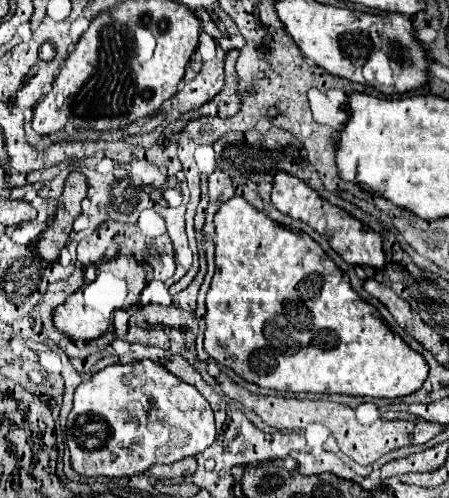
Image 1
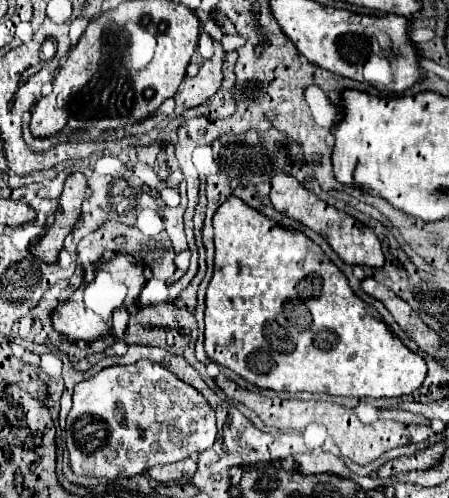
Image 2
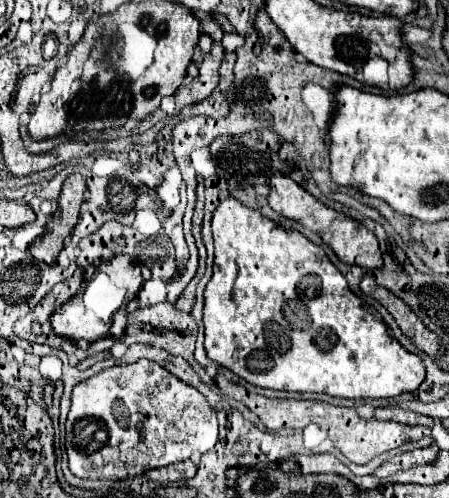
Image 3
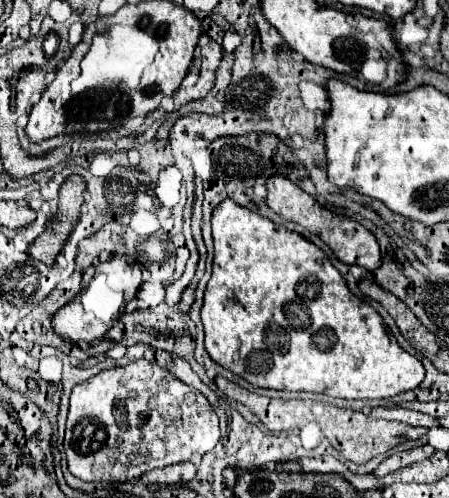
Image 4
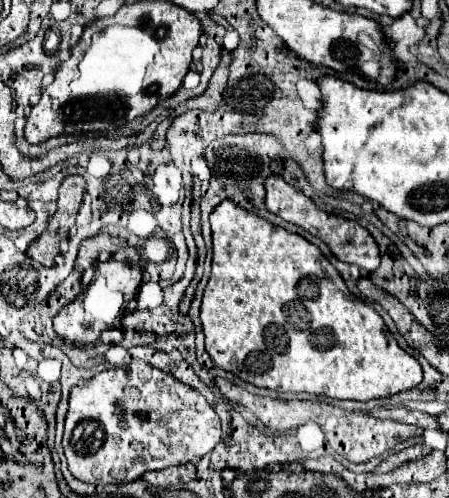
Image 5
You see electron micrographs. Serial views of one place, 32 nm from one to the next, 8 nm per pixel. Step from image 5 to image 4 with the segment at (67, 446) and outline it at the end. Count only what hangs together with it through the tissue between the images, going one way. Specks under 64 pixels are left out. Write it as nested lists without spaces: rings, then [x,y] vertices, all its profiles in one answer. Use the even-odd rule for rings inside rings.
[[[136,360],[128,366],[104,370],[88,382],[72,388],[64,450],[70,472],[84,482],[128,482],[140,478],[152,468],[166,468],[204,456],[218,444],[218,440],[218,416],[208,400],[200,392],[194,392],[192,386],[180,382],[174,374],[152,362]]]

